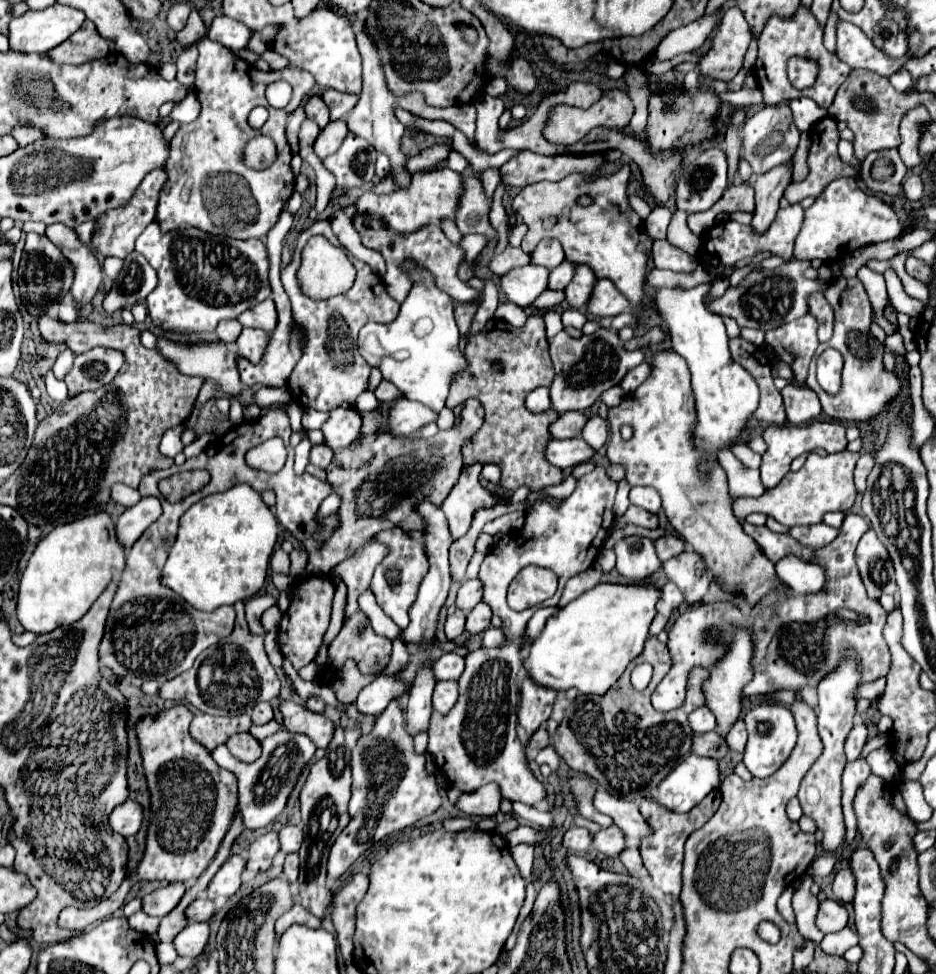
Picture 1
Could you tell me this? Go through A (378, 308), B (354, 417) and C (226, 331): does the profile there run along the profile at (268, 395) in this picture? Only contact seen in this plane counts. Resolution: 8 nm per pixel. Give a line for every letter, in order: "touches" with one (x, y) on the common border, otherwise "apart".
A: touches (289, 392)
B: apart
C: apart

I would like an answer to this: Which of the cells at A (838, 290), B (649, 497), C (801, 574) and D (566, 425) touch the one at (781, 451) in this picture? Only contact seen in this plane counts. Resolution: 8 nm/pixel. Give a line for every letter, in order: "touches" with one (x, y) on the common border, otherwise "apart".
A: touches (837, 420)
B: apart
C: apart
D: apart

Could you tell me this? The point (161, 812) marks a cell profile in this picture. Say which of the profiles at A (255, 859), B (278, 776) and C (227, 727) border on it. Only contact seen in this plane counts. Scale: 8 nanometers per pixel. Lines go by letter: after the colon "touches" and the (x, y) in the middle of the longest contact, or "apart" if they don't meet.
A: apart
B: touches (236, 782)
C: touches (195, 738)

